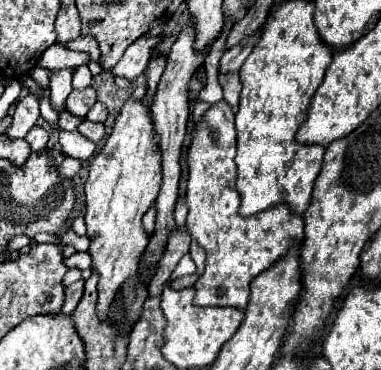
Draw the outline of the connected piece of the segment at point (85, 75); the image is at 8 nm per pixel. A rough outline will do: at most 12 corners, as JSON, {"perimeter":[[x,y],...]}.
{"perimeter":[[79,66],[73,74],[73,88],[91,84],[89,66]]}

